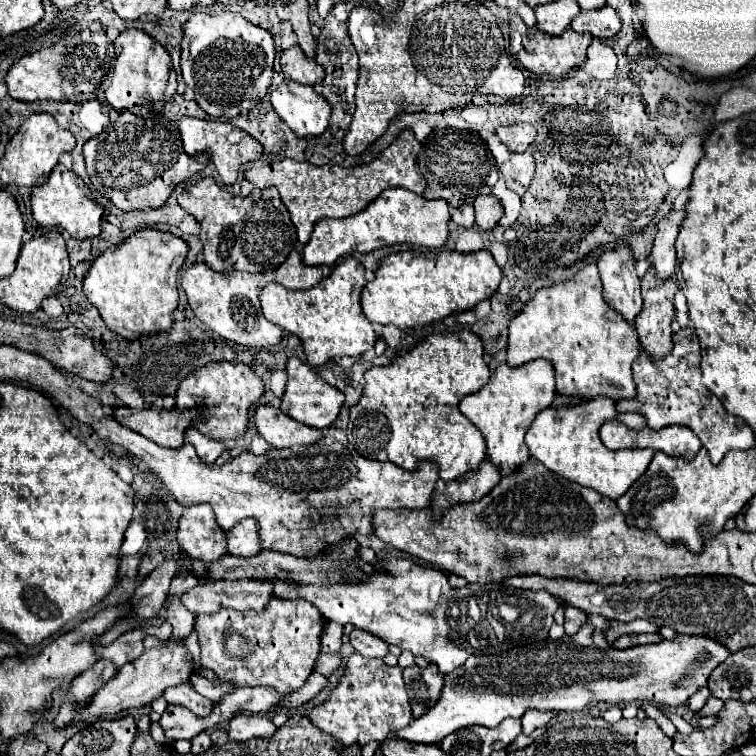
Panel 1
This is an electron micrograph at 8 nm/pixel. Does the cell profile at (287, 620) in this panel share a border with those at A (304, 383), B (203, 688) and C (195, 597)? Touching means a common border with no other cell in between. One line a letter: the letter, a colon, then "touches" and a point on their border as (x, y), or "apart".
A: apart
B: touches (228, 680)
C: touches (237, 610)

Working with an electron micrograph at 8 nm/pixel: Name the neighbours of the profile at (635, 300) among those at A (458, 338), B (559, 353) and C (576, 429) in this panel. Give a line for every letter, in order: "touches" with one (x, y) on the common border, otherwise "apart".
A: apart
B: touches (607, 300)
C: apart

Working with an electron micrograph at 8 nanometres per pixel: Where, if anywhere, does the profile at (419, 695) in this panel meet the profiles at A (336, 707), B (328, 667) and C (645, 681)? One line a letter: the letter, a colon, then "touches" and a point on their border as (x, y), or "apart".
A: touches (407, 694)
B: apart
C: touches (435, 703)

